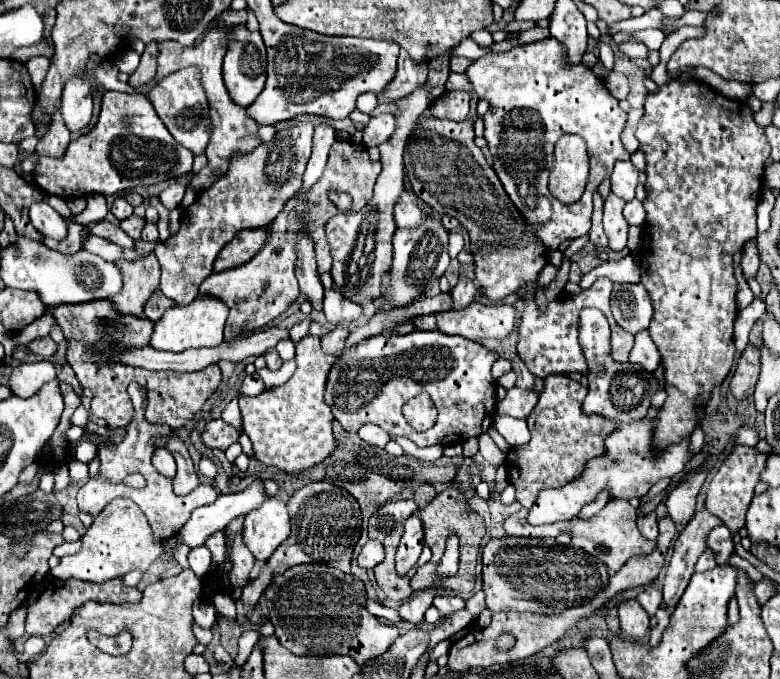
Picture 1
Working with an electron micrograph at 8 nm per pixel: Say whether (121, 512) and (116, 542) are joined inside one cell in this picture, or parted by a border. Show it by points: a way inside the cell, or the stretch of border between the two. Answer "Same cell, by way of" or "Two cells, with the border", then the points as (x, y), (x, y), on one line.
Same cell, by way of (110, 538)

